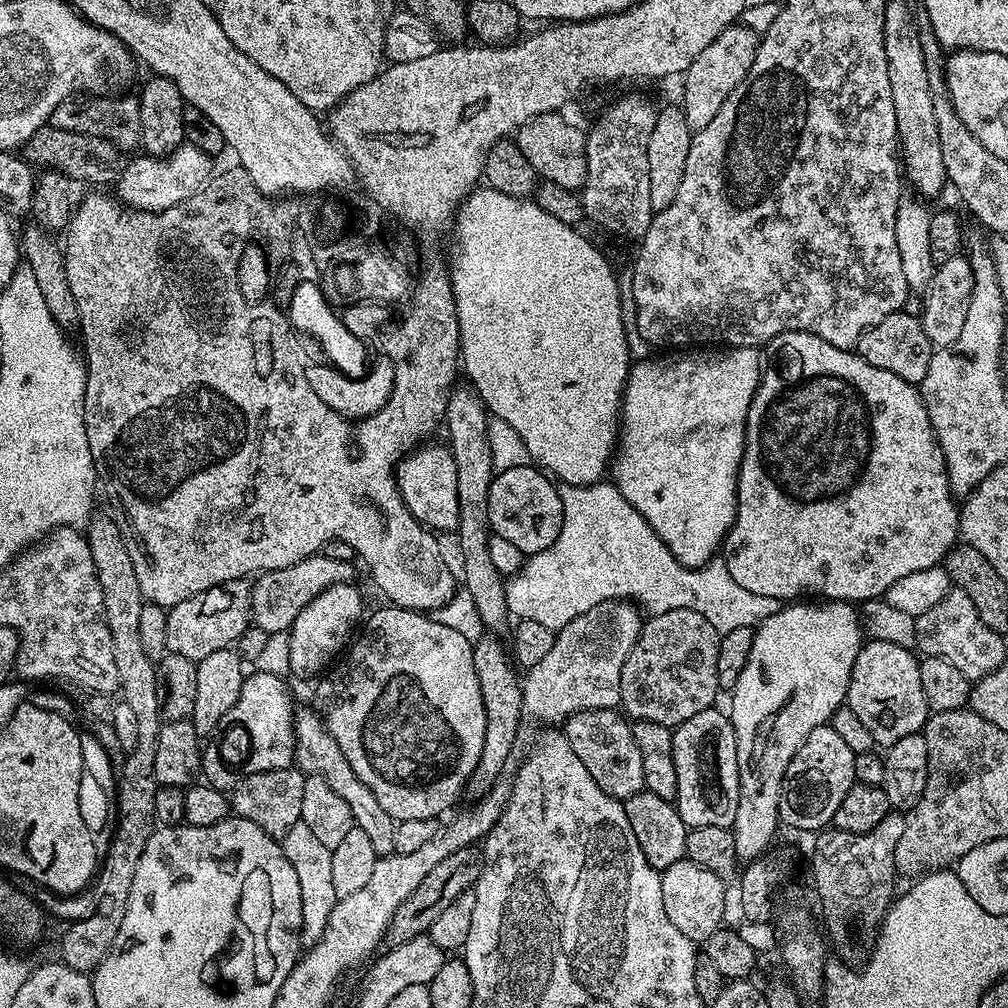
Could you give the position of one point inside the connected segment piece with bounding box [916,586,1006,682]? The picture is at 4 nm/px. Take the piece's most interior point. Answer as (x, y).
(952, 630)

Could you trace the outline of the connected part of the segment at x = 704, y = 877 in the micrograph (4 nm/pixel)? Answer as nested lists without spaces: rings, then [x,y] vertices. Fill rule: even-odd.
[[[690,859],[674,862],[674,866],[660,872],[662,882],[662,906],[666,906],[666,918],[686,934],[694,942],[703,942],[714,934],[725,923],[724,907],[728,904],[728,896],[724,893],[726,882],[718,878],[718,874],[710,874],[698,862]]]

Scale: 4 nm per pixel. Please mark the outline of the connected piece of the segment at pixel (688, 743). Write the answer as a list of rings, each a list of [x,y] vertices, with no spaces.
[[[713,706],[702,710],[702,714],[694,714],[694,718],[686,718],[686,722],[676,725],[672,733],[672,749],[674,750],[674,774],[678,774],[678,790],[675,806],[685,826],[722,826],[731,828],[734,814],[738,814],[738,746],[731,719]]]

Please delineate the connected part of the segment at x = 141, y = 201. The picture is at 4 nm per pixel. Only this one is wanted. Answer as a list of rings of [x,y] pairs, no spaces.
[[[187,142],[180,144],[178,150],[168,156],[139,155],[125,163],[119,178],[114,181],[115,199],[138,212],[170,210],[170,206],[198,194],[198,190],[206,187],[214,175],[213,157]]]

